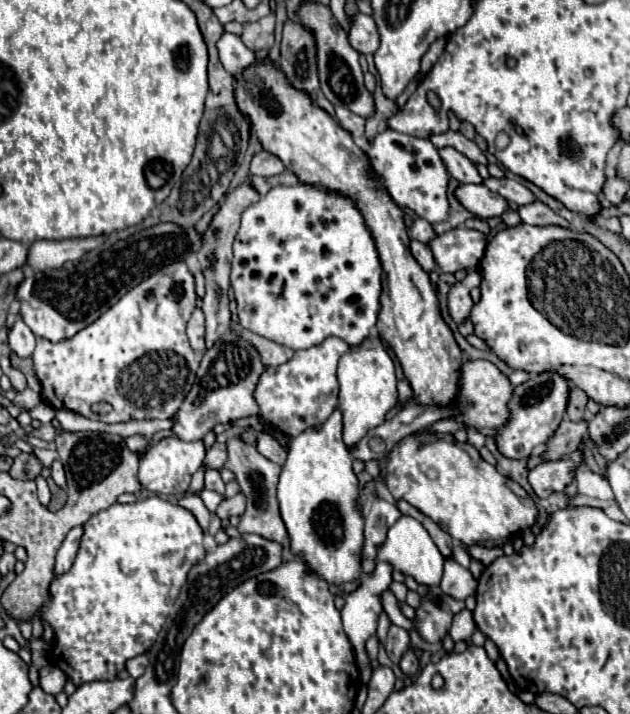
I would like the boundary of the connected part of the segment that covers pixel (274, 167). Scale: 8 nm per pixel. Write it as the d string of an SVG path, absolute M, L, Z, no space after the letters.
M259 151L253 155L251 159L251 167L249 167L251 175L261 175L261 177L271 177L271 175L279 175L285 171L285 165L271 153L267 151Z

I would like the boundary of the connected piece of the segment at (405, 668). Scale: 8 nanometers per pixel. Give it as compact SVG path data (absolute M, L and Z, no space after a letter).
M407 649L407 651L403 653L403 657L401 657L401 661L399 661L399 669L401 669L405 675L409 675L409 677L417 675L417 671L419 671L419 659L417 659L417 655L415 655L413 649Z

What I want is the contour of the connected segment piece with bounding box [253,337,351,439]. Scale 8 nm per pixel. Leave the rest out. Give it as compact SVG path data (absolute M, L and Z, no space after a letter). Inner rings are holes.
M327 337L319 345L295 351L293 357L283 365L265 365L253 393L261 411L259 417L291 439L309 427L323 425L337 407L339 383L335 381L335 365L339 363L339 357L349 349L351 345L339 337Z

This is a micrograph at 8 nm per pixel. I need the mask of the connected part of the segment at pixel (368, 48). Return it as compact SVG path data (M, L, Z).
M357 13L357 17L351 23L349 43L353 45L355 51L359 51L363 55L375 53L379 49L379 31L377 31L375 19L369 15Z

